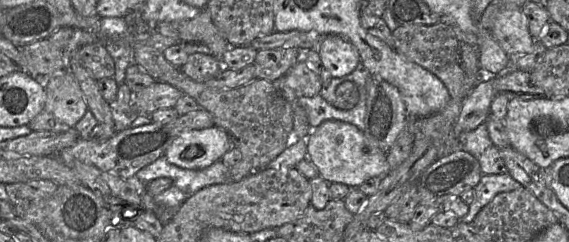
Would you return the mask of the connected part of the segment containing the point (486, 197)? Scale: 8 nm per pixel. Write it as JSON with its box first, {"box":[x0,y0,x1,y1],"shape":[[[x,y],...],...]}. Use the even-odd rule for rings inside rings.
{"box":[460,172,523,223],"shape":[[[507,172],[505,174],[485,175],[474,188],[475,198],[469,205],[468,213],[460,219],[463,223],[472,223],[477,213],[487,205],[498,193],[509,192],[523,187],[518,181],[514,180]]]}

